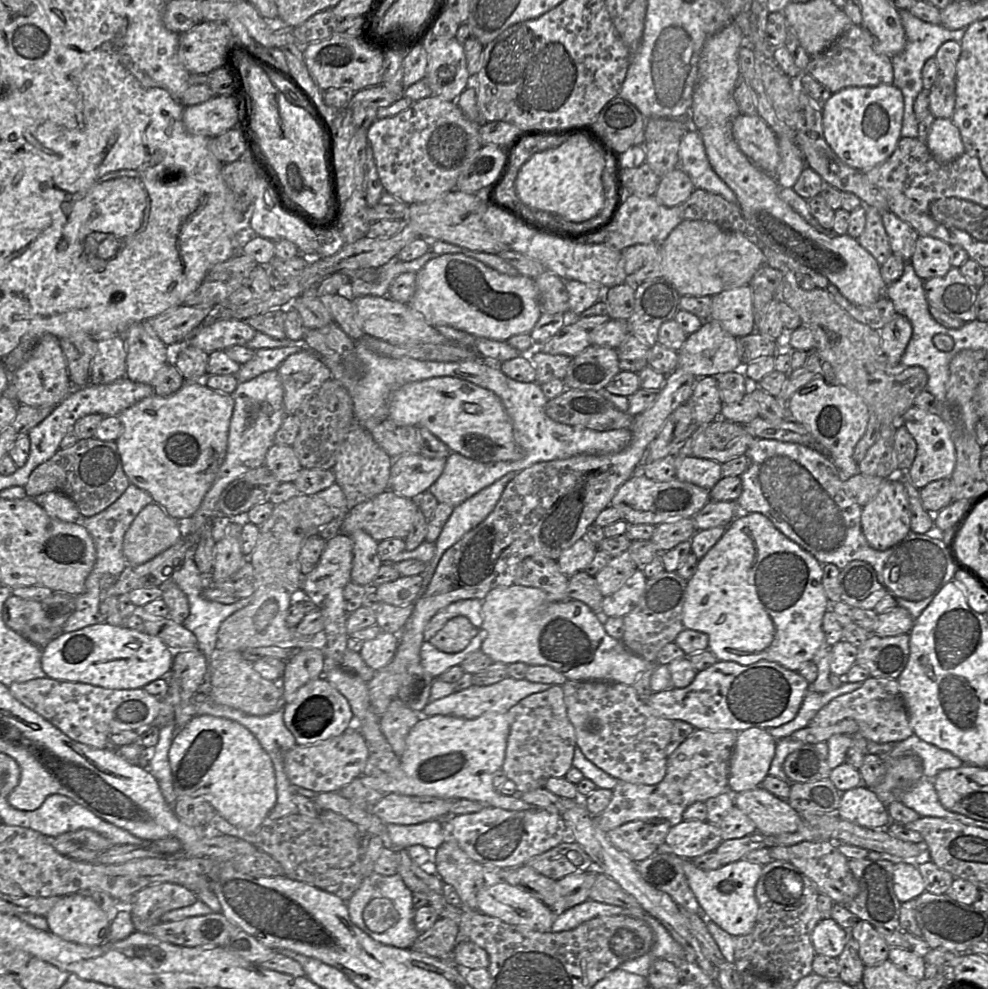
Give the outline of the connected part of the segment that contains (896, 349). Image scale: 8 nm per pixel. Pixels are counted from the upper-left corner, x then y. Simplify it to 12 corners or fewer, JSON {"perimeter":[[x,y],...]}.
{"perimeter":[[897,313],[879,330],[881,350],[891,366],[912,337],[910,321]]}

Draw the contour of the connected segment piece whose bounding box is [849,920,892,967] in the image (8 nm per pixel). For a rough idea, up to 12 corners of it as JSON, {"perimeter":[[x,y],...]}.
{"perimeter":[[867,921],[849,931],[865,966],[888,960],[890,947]]}

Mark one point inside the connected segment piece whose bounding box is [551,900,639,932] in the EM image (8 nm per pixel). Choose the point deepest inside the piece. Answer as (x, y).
(570, 918)

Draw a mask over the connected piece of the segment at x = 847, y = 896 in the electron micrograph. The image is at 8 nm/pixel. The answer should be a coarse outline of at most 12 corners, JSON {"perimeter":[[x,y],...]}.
{"perimeter":[[834,842],[790,846],[790,864],[835,904],[858,882]]}

